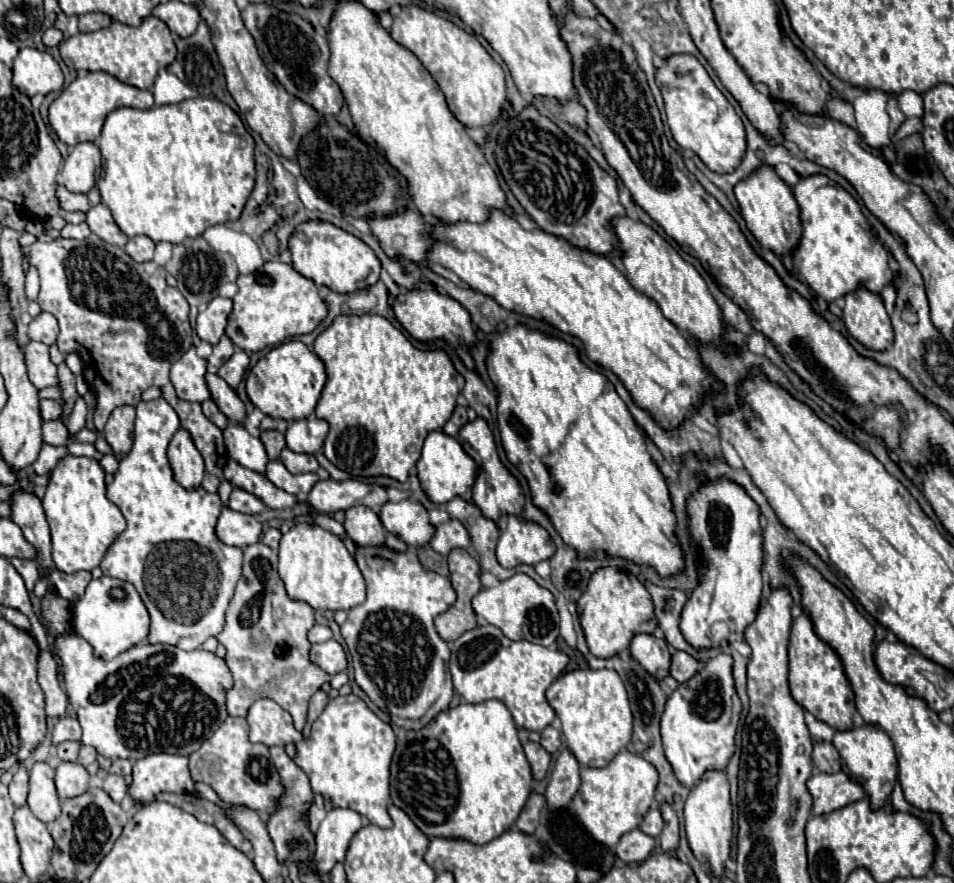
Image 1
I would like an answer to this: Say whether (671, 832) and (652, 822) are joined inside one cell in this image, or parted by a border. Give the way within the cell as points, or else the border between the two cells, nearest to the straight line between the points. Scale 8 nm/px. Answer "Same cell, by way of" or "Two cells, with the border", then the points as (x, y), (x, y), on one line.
Two cells, with the border (657, 839), (660, 837), (660, 834), (664, 829), (664, 819), (661, 810), (658, 808), (658, 805)

